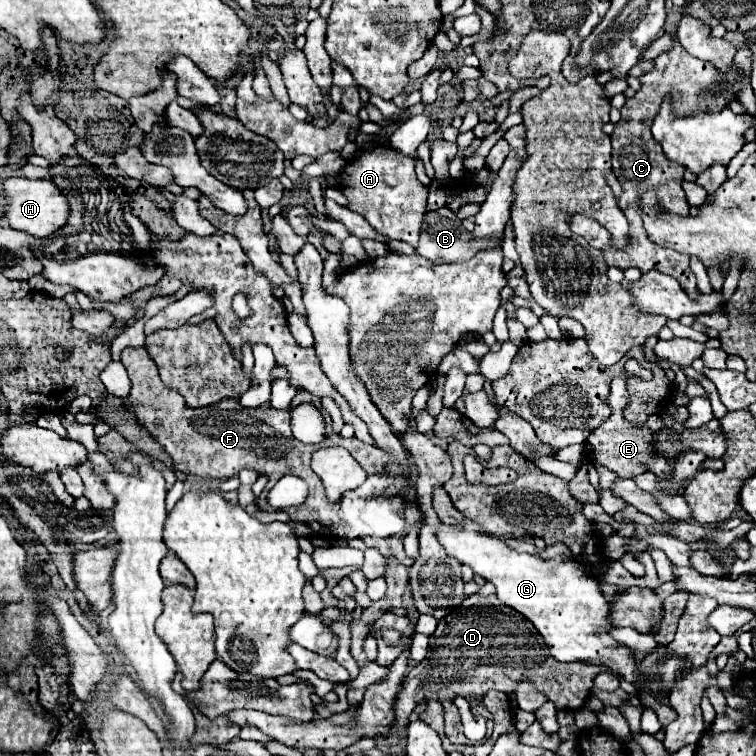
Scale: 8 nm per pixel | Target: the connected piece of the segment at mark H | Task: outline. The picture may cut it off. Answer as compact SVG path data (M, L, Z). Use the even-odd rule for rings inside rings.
M8 178L4 182L4 196L8 200L8 210L4 214L6 222L14 230L28 232L34 238L46 238L60 230L70 216L70 202L62 190L52 180L28 180L28 178Z

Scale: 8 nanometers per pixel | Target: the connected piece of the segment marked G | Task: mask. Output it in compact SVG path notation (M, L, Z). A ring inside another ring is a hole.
M442 524L438 540L450 556L460 560L460 564L468 564L476 574L492 582L496 586L498 600L506 602L536 626L540 636L544 636L544 642L550 648L554 660L580 660L606 666L628 682L640 684L642 676L638 670L638 658L628 646L616 642L610 636L610 630L614 628L610 620L610 604L600 592L598 582L594 582L590 570L582 568L582 564L576 560L544 560L532 554L522 554L508 548L496 536L486 536L448 524Z

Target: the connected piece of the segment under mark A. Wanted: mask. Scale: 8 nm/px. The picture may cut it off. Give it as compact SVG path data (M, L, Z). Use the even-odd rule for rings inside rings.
M372 144L360 150L356 158L346 164L346 168L340 172L338 188L342 188L344 196L348 198L348 208L362 214L374 230L386 234L392 240L418 246L428 190L418 182L412 158L390 146Z

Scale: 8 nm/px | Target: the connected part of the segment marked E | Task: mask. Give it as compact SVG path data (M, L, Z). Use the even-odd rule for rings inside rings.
M614 414L610 416L608 422L600 424L586 440L586 460L592 464L600 464L612 472L616 472L620 478L634 478L642 472L654 472L656 476L668 474L670 476L670 464L668 460L654 448L654 434L664 428L660 416L650 416L644 426L630 424L630 422L620 422L620 416ZM592 456L592 460L590 460Z

